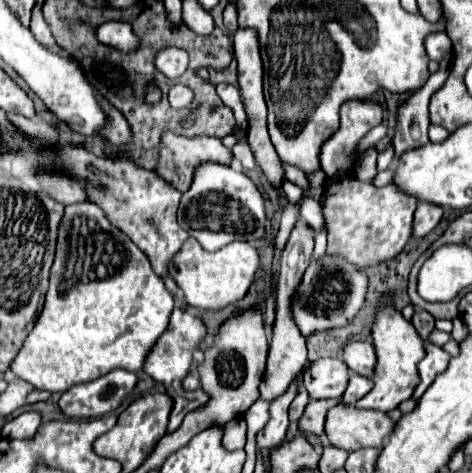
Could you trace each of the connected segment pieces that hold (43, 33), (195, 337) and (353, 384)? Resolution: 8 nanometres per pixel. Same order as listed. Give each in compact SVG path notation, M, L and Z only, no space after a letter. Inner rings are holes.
M36 4L36 8L32 10L30 28L32 28L32 32L34 32L36 40L44 40L44 44L52 44L52 48L56 48L60 54L68 56L68 54L66 54L66 52L62 52L62 50L56 46L56 42L52 40L52 34L50 34L50 28L48 28L48 24L46 24L44 16L42 16L42 6L40 6L40 4Z
M174 310L172 312L172 320L164 332L164 336L160 336L160 340L156 342L156 348L152 348L150 356L148 356L148 364L144 364L144 372L150 374L156 382L164 384L166 386L166 392L172 396L174 400L174 408L172 408L172 416L170 416L170 424L168 424L168 432L174 432L182 418L196 410L200 404L206 402L204 394L196 394L196 392L186 392L182 388L182 380L184 376L190 372L190 366L192 366L192 352L202 344L202 340L206 338L206 324L202 322L202 318L198 316L192 316L188 314L186 310Z
M352 372L352 380L344 392L344 404L356 404L360 398L366 396L366 392L370 392L374 386L374 382L370 378L364 378L360 374L354 374Z

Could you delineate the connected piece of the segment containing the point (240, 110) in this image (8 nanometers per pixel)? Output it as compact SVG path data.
M218 84L216 86L216 92L224 100L224 104L228 104L234 110L234 116L236 116L236 122L238 122L236 134L242 138L244 136L244 128L242 126L246 124L246 112L244 112L244 104L242 104L240 90L234 88L232 84Z

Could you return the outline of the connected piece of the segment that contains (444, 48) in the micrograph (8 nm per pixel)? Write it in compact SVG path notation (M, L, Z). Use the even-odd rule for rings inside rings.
M436 32L432 36L428 36L426 40L426 52L430 56L430 60L440 62L448 52L452 50L452 42L444 32Z

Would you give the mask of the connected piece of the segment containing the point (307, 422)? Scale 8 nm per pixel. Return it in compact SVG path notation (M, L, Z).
M342 398L340 400L312 400L306 406L304 416L300 418L300 430L316 434L316 436L322 436L324 434L326 414L328 414L330 408L334 408L338 404L342 404Z

